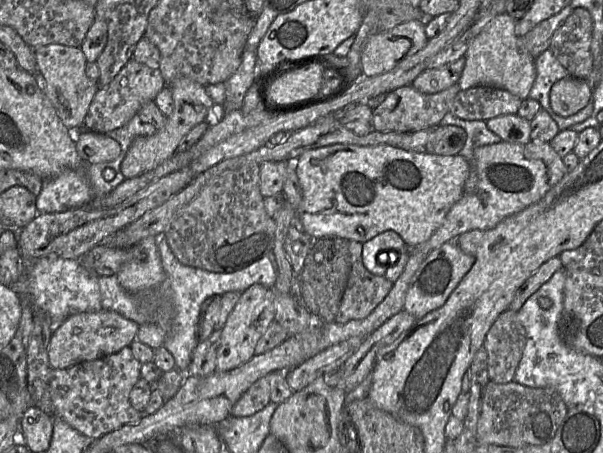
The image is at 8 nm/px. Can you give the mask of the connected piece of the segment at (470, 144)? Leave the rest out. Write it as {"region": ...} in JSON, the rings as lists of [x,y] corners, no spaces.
{"region":[[[448,112],[442,119],[441,124],[459,126],[465,130],[467,137],[459,154],[462,155],[469,164],[470,161],[473,160],[474,150],[477,147],[496,144],[502,141],[498,135],[490,131],[484,120],[463,120],[454,116],[451,112]]]}

